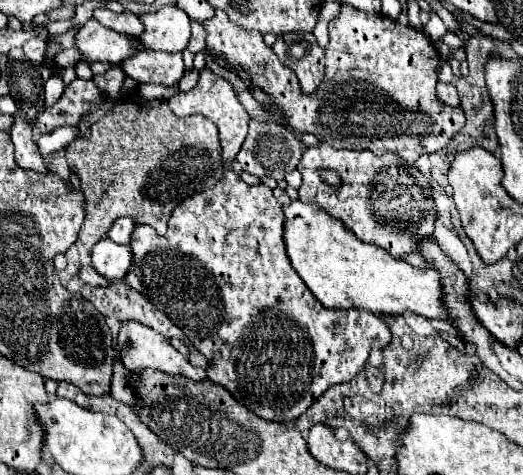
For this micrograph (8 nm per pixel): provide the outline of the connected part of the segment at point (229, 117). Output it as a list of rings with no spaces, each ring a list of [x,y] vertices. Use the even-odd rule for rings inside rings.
[[[201,71],[197,85],[187,91],[187,93],[177,93],[175,97],[171,97],[167,101],[167,105],[171,107],[171,111],[175,111],[175,115],[193,115],[193,113],[201,113],[207,119],[211,119],[217,129],[219,129],[219,145],[221,145],[221,161],[225,165],[231,165],[245,141],[247,135],[247,123],[249,123],[249,115],[247,111],[243,111],[233,87],[229,83],[223,83],[223,79],[217,79],[217,75],[211,75],[209,71]]]

